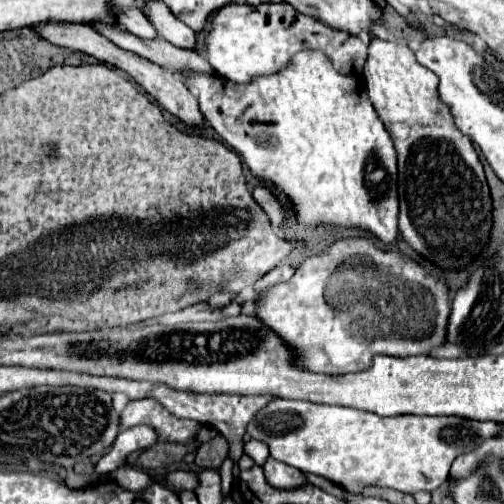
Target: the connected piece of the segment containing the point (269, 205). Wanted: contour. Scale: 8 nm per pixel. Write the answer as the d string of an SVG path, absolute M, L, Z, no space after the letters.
M257 185L255 191L253 191L253 197L255 197L255 201L263 207L263 211L267 213L269 221L273 223L273 227L281 227L283 221L285 221L285 215L281 213L281 207L279 207L275 195L271 195L271 191L269 191L267 187Z

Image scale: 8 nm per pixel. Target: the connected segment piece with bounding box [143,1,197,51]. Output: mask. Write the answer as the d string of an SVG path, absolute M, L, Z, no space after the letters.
M147 1L143 11L163 39L173 43L175 47L187 47L189 51L191 49L195 51L197 47L195 31L191 31L191 27L187 27L185 23L179 23L179 19L169 11L169 7L163 1Z

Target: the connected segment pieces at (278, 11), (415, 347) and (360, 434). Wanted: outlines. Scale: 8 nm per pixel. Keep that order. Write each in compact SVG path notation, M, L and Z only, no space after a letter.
M229 3L213 15L205 45L207 61L215 67L217 75L233 79L235 83L251 83L255 77L279 73L291 63L293 55L305 49L323 51L341 75L363 75L367 45L361 39L335 31L329 25L299 13L289 3Z
M349 239L337 241L325 253L305 259L287 283L273 285L257 301L255 313L295 349L301 367L315 373L341 375L371 367L371 357L377 353L397 355L397 351L407 351L407 355L427 355L431 347L443 345L449 295L443 281L427 275L421 265L403 257L401 251L383 249L371 239Z
M273 399L267 403L247 425L247 435L269 445L273 459L287 463L303 473L321 475L347 491L359 491L367 485L379 485L397 489L409 495L419 491L435 491L447 481L453 459L459 453L473 451L483 439L495 437L499 425L493 421L473 421L459 417L423 417L423 415L399 415L399 417L379 417L375 413L363 413L349 407L315 405L309 401L287 401Z

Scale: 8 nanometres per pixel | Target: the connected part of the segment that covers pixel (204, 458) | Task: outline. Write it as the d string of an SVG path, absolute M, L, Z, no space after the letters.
M217 435L213 441L203 443L195 455L195 467L199 469L221 469L221 463L227 457L227 441Z

